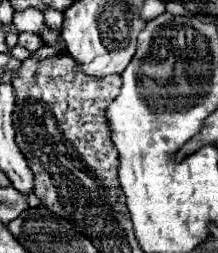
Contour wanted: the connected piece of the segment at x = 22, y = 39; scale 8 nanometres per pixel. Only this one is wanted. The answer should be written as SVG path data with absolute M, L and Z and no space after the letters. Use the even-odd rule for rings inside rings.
M21 32L19 34L19 46L27 48L27 50L37 50L39 46L43 44L43 40L37 36L37 34L31 34L31 32Z

